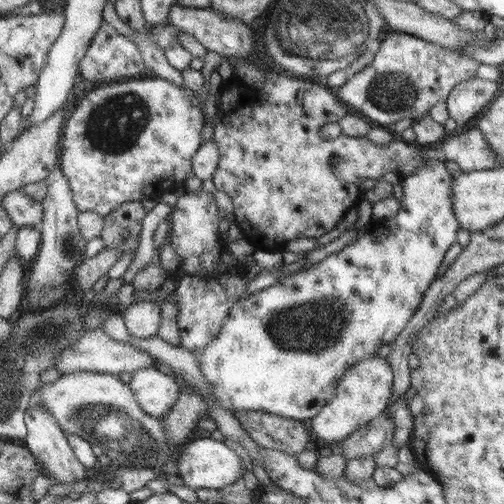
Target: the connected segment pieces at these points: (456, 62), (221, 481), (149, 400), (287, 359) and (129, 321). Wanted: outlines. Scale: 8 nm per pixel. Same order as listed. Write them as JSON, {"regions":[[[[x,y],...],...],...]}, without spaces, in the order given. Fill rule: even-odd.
{"regions":[[[[392,31],[380,42],[373,62],[335,92],[344,104],[354,108],[354,112],[386,126],[404,118],[416,120],[428,115],[437,102],[447,100],[454,86],[477,76],[480,64],[456,49],[443,48],[411,34]]],[[[198,438],[197,440],[186,442],[178,452],[177,463],[179,482],[191,489],[214,488],[222,490],[224,487],[232,485],[242,479],[244,474],[244,464],[242,458],[227,442],[210,438]]],[[[156,366],[133,372],[129,385],[142,410],[155,417],[168,414],[181,393],[174,377],[164,374]]],[[[426,160],[423,166],[416,172],[400,177],[400,184],[404,191],[404,200],[401,202],[398,214],[390,219],[385,219],[386,227],[384,228],[387,231],[383,230],[379,234],[371,231],[361,231],[357,240],[353,240],[352,244],[347,244],[346,248],[336,253],[328,254],[326,258],[322,258],[312,268],[302,268],[299,272],[295,272],[289,277],[283,278],[283,280],[280,279],[276,284],[236,301],[235,305],[230,309],[228,318],[226,318],[222,325],[221,332],[204,348],[199,356],[201,371],[206,380],[208,380],[217,401],[232,414],[235,410],[267,410],[269,413],[277,414],[284,418],[301,421],[306,420],[306,418],[312,419],[329,400],[336,396],[337,386],[350,367],[365,358],[381,355],[383,344],[392,343],[400,332],[404,330],[412,315],[418,310],[426,290],[428,290],[431,282],[437,278],[436,274],[438,274],[438,270],[440,270],[440,266],[443,264],[446,251],[449,249],[449,246],[452,246],[452,243],[457,242],[456,232],[460,228],[460,223],[452,210],[453,194],[451,186],[454,177],[446,169],[446,161]]],[[[140,301],[124,307],[123,316],[126,328],[131,336],[148,338],[159,331],[160,305],[158,301]]]]}

